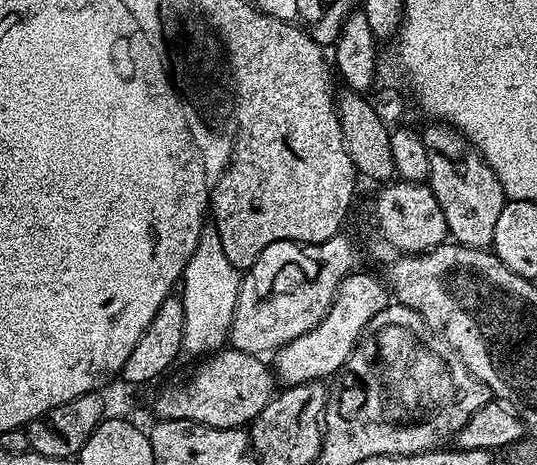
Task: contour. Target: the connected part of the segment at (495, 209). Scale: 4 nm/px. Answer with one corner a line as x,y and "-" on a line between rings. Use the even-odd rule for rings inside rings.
428,124
422,137
430,156
427,185
431,186
442,212
446,216
451,241
475,250
491,247
494,227
506,201
504,189
484,158
472,147
460,131
447,124

